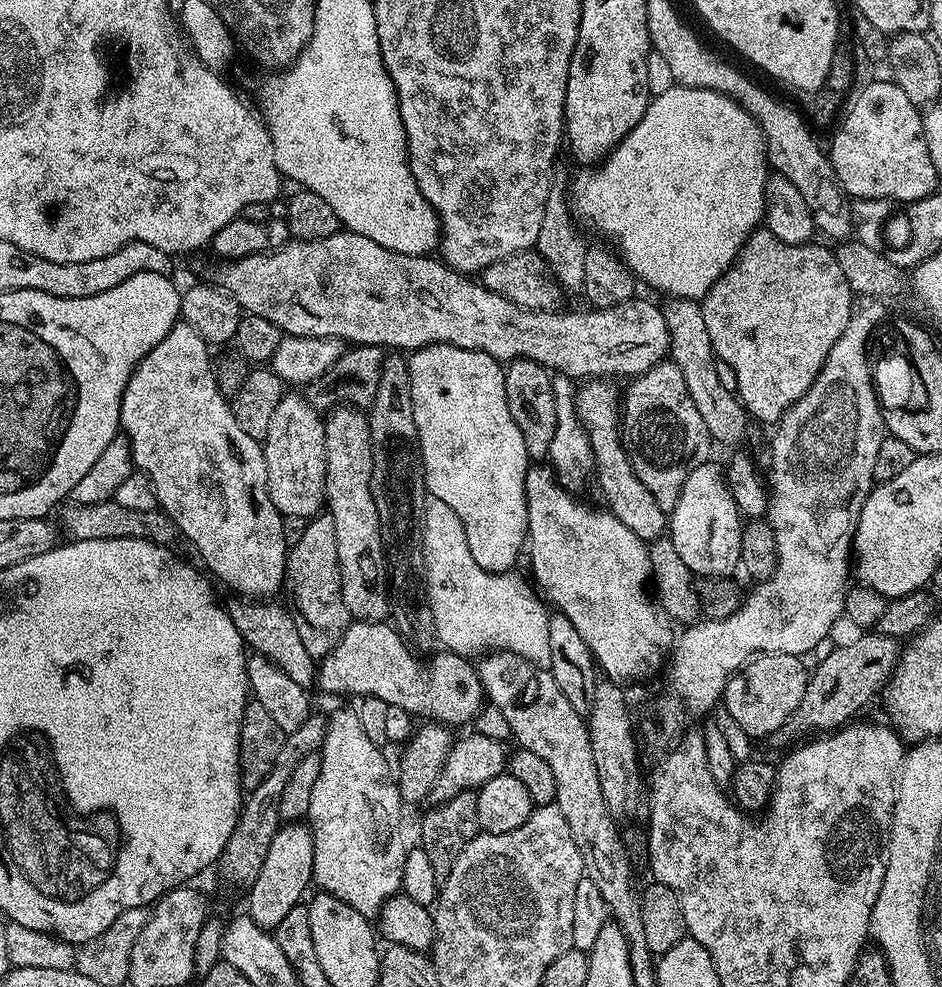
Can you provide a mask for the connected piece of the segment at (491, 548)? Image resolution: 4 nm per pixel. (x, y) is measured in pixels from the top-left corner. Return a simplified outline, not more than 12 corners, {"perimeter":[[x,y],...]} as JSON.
{"perimeter":[[407,357],[424,487],[474,562],[528,539],[526,442],[501,361]]}

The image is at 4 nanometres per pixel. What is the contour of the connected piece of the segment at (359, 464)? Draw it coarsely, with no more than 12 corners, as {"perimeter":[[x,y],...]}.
{"perimeter":[[367,415],[324,420],[327,515],[342,602],[387,621],[388,562],[370,490]]}

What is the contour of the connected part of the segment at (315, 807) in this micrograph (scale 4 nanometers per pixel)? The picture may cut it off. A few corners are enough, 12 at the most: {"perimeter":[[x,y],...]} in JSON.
{"perimeter":[[327,717],[306,817],[317,889],[379,917],[406,843],[385,749]]}

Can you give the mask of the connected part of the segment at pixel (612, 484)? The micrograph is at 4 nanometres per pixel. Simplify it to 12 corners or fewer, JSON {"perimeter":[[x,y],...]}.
{"perimeter":[[592,378],[576,412],[607,511],[640,540],[669,517],[642,486],[620,442],[621,393]]}

